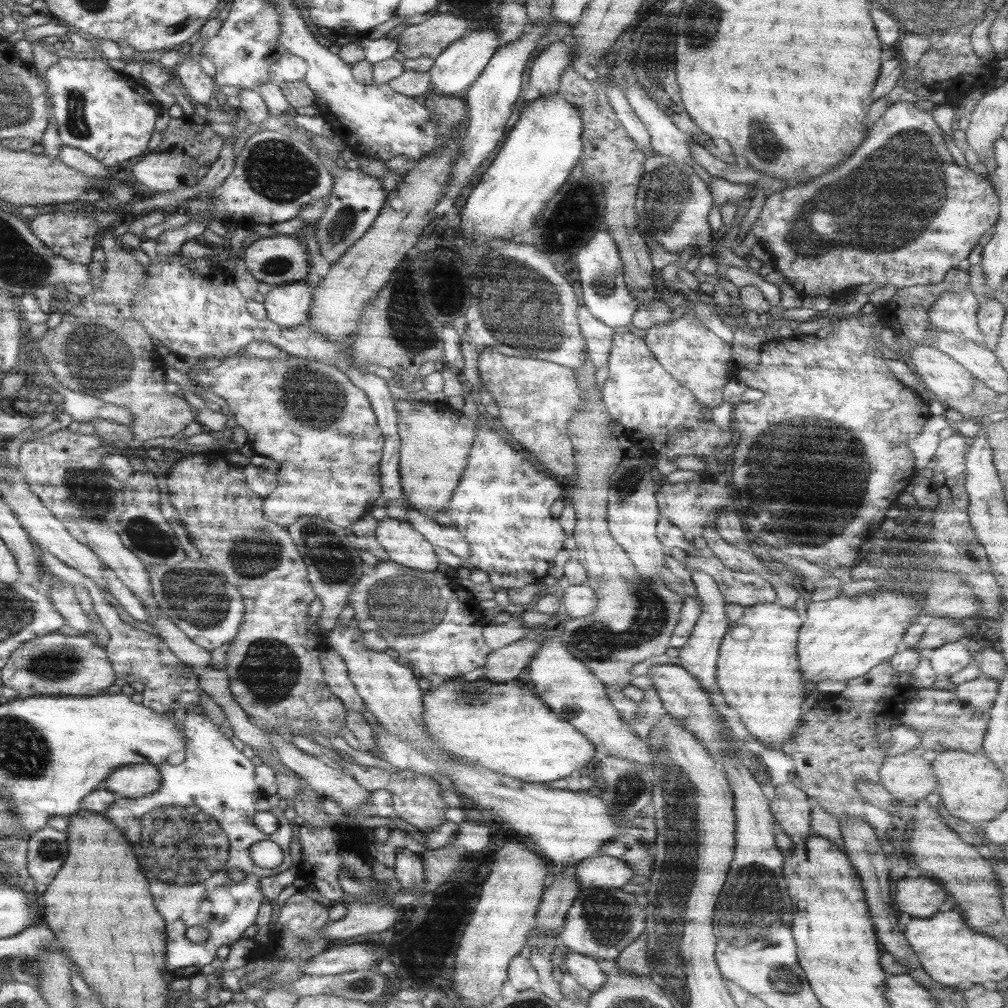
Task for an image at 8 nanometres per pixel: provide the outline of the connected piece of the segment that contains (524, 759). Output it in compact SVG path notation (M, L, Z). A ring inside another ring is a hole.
M455 677L440 686L430 687L430 691L423 693L423 725L431 739L438 742L441 750L456 756L462 762L474 762L492 772L500 772L529 783L562 780L574 772L584 772L600 759L596 758L600 752L595 744L583 732L560 720L530 690L512 684L492 684L486 680L482 677L460 683L458 677Z

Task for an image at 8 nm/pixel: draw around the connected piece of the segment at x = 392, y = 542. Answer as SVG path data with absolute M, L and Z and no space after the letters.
M386 518L376 528L376 538L380 546L388 552L392 562L408 568L434 572L438 568L433 546L408 521Z

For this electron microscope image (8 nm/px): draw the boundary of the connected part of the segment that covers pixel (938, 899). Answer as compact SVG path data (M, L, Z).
M926 878L900 880L896 884L896 910L907 918L924 918L938 912L938 906L946 902L946 892L940 884Z

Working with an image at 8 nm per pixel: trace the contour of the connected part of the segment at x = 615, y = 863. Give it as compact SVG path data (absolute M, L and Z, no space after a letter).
M596 855L577 865L575 868L576 881L582 888L620 888L626 882L630 884L634 873L630 867L612 857Z

